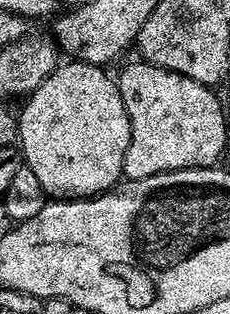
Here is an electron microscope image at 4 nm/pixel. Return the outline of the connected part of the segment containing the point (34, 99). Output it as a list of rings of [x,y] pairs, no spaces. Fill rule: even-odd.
[[[70,60],[69,62],[59,63],[58,69],[49,76],[42,85],[29,96],[25,97],[18,114],[18,138],[17,143],[20,145],[23,161],[36,174],[40,186],[44,186],[47,197],[50,198],[89,198],[101,193],[110,191],[123,179],[122,167],[124,166],[124,154],[128,150],[130,141],[130,119],[128,110],[124,106],[124,98],[120,98],[117,79],[113,75],[109,76],[105,67],[96,64],[85,64],[83,60]]]

